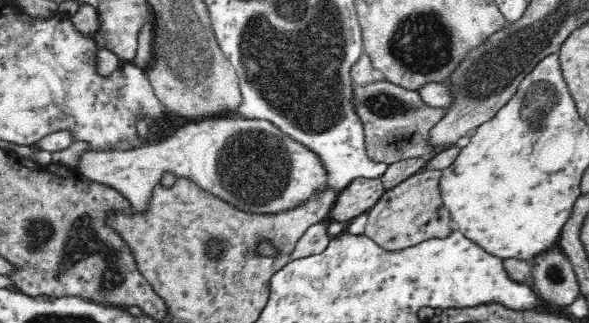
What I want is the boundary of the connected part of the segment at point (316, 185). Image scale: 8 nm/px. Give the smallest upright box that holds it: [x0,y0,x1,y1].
[77,116,327,213]

